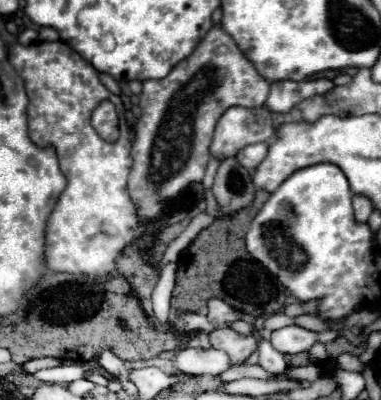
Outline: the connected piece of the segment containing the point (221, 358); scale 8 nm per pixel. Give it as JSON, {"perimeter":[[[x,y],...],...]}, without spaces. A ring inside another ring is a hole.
{"perimeter":[[[181,349],[173,359],[173,365],[181,373],[189,375],[219,375],[229,369],[229,357],[217,349]]]}

